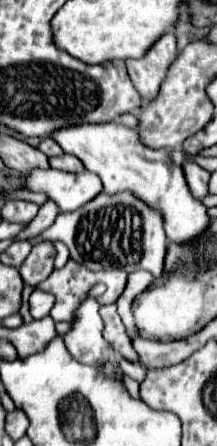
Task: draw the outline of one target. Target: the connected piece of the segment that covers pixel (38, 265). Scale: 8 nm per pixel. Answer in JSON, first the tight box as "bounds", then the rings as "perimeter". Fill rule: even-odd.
{"bounds":[18,242,56,288],"perimeter":[[[52,242],[36,244],[32,248],[32,252],[28,254],[28,258],[22,262],[22,266],[18,268],[24,284],[36,288],[40,282],[44,282],[54,270],[54,264],[52,264],[54,254],[56,254],[56,250],[54,250]]]}

